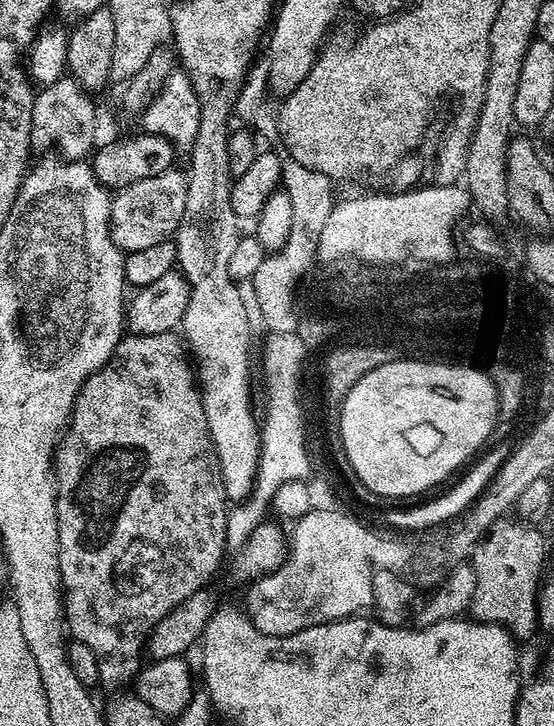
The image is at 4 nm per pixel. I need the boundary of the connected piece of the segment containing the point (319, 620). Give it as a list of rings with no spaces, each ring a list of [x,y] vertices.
[[[344,508],[335,511],[310,510],[305,516],[294,520],[291,525],[292,534],[290,530],[286,540],[287,551],[284,560],[272,572],[257,577],[247,585],[248,593],[244,596],[242,608],[252,619],[254,626],[262,630],[262,634],[294,634],[310,626],[329,624],[332,620],[346,620],[371,609],[372,604],[368,597],[372,573],[381,568],[381,565],[384,565],[384,568],[393,568],[404,564],[404,561],[408,560],[409,550],[403,545],[392,544],[391,541],[380,540],[380,537],[364,532],[364,523],[361,517],[351,516]]]

